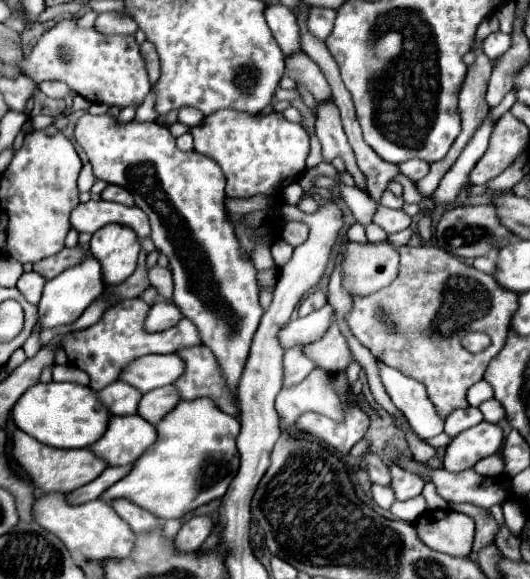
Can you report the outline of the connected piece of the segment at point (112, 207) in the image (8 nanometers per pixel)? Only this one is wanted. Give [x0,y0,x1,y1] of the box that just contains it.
[70,200,150,240]

